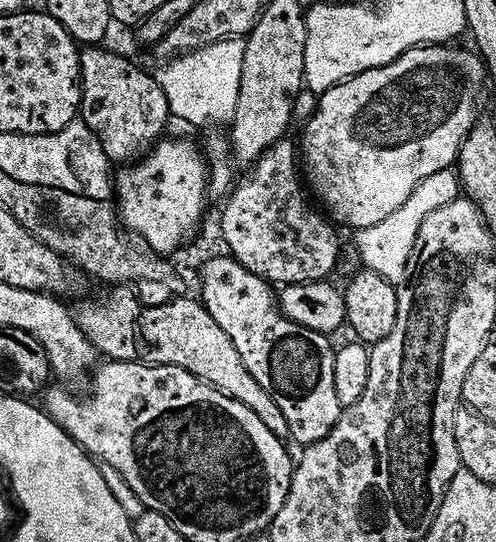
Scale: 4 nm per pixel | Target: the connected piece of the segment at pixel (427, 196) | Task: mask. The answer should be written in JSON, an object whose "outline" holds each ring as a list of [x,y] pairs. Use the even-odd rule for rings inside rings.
{"outline":[[[451,169],[444,170],[443,173],[437,173],[421,183],[412,197],[408,198],[399,209],[395,209],[395,213],[391,213],[391,217],[387,217],[387,221],[375,225],[371,229],[354,232],[353,238],[355,238],[357,251],[365,258],[364,266],[370,271],[379,273],[391,284],[401,283],[407,265],[411,261],[411,253],[415,249],[415,241],[419,237],[419,229],[423,229],[423,221],[435,209],[453,203],[460,193],[458,174]]]}

